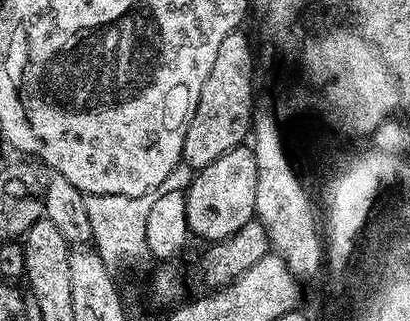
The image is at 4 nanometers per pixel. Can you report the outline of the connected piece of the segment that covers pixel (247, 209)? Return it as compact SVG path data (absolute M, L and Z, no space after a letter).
M239 145L233 151L225 151L217 163L209 163L209 167L198 170L186 189L186 196L185 215L195 237L204 237L207 243L218 243L241 231L241 227L255 217L257 159L254 148Z

